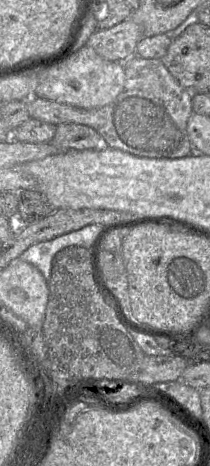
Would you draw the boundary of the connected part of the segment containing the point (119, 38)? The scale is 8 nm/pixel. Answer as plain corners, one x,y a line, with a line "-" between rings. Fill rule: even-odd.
130,17
112,28
97,29
87,45
105,60
125,62
135,54
142,37
142,28

